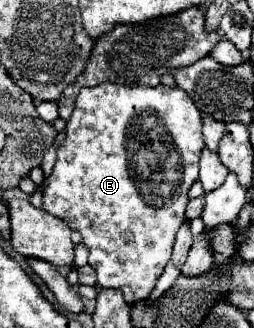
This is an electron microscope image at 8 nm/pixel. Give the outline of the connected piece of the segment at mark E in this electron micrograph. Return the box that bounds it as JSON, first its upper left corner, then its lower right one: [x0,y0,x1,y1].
[43,83,205,305]

